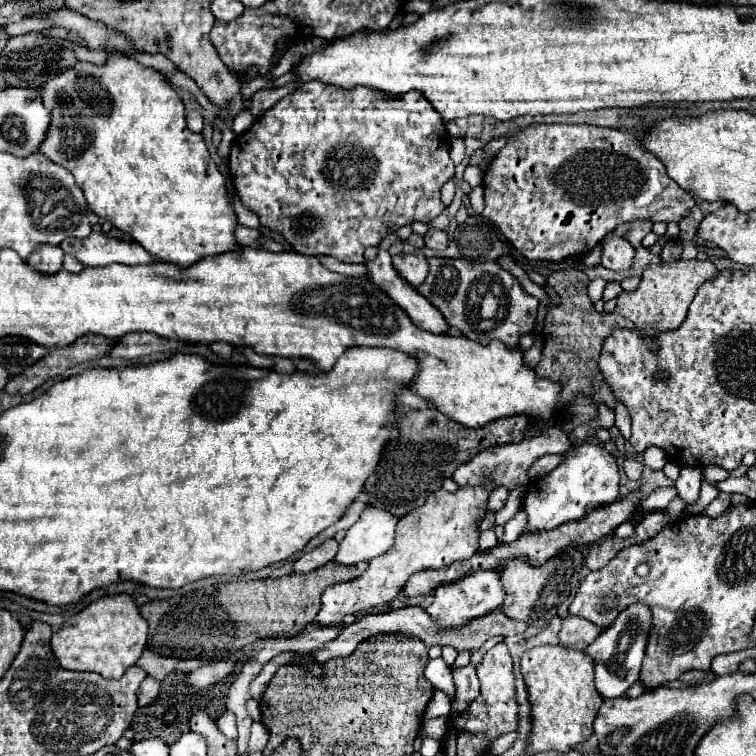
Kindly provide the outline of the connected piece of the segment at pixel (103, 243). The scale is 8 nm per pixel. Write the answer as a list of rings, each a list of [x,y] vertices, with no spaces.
[[[92,232],[88,238],[66,238],[60,248],[80,260],[84,266],[106,264],[152,264],[156,258],[148,254],[138,242],[124,242],[108,238],[102,232]]]

